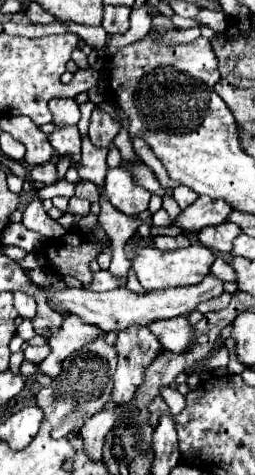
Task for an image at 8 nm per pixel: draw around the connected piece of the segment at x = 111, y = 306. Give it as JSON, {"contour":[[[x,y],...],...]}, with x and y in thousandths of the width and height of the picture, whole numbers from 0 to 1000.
{"contour":[[[816,579],[792,596],[776,596],[761,604],[675,604],[651,613],[588,613],[588,617],[557,617],[557,621],[518,617],[494,604],[400,613],[400,617],[369,617],[345,608],[275,608],[275,604],[251,613],[220,613],[220,617],[196,617],[196,608],[173,608],[173,604],[165,604],[165,613],[204,634],[204,646],[243,646],[243,651],[275,655],[275,663],[306,663],[337,680],[376,684],[408,701],[424,701],[424,697],[494,693],[510,684],[580,684],[620,672],[675,672],[675,667],[706,667],[706,663],[745,663],[776,646],[776,638],[871,621],[878,592],[839,579]]]}

